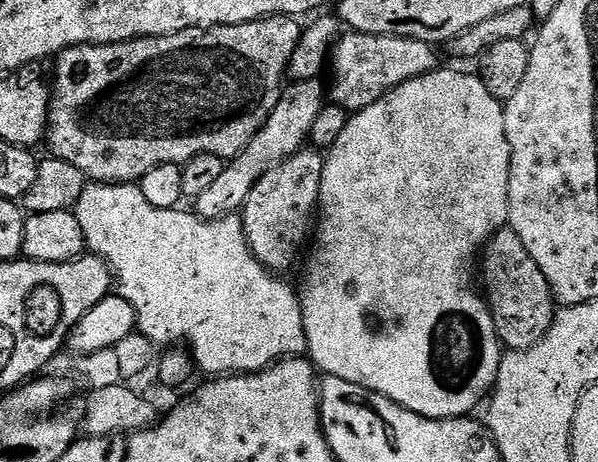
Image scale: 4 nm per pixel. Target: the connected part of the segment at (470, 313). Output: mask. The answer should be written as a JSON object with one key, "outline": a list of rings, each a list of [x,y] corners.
{"outline":[[[440,68],[434,70],[432,74],[426,74],[420,78],[410,78],[405,84],[401,84],[396,90],[391,90],[377,104],[369,108],[352,113],[345,126],[345,132],[337,136],[337,140],[331,145],[330,150],[326,151],[325,161],[323,163],[323,176],[321,180],[321,192],[319,193],[319,205],[317,207],[317,229],[313,234],[313,245],[310,247],[311,259],[307,262],[307,275],[303,278],[303,290],[298,291],[301,312],[303,313],[303,323],[305,324],[305,336],[307,337],[307,354],[313,363],[316,371],[324,375],[340,378],[349,384],[361,384],[361,388],[369,388],[397,404],[401,408],[409,408],[409,412],[417,412],[426,418],[462,418],[470,415],[471,410],[479,401],[486,399],[495,389],[495,382],[499,379],[499,369],[503,363],[505,347],[499,341],[499,329],[495,323],[495,315],[491,313],[490,305],[482,293],[474,294],[475,278],[477,282],[477,259],[481,251],[490,242],[497,231],[504,229],[508,225],[511,217],[510,198],[509,198],[509,180],[511,176],[511,145],[505,136],[505,116],[503,115],[504,103],[497,99],[485,88],[482,78],[474,73],[462,74],[459,70],[446,70]]]}

